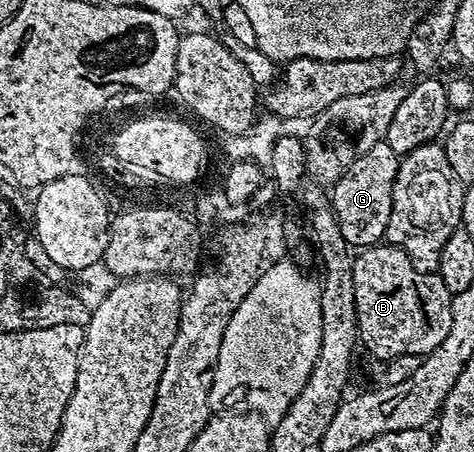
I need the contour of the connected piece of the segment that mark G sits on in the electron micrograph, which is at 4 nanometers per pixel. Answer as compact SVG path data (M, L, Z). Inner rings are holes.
M384 141L375 144L375 147L377 150L371 148L373 154L367 152L369 158L361 155L350 164L353 174L349 174L349 178L343 175L331 187L333 212L339 230L353 248L378 245L385 237L387 220L391 220L391 196L395 188L399 155Z

